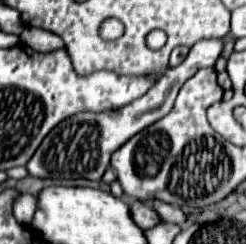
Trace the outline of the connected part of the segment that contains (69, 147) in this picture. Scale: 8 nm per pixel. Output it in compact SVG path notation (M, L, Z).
M200 40L190 48L190 54L186 60L166 70L166 74L138 100L108 112L78 112L66 120L62 120L56 128L50 130L50 134L42 140L36 154L26 164L30 176L36 178L86 178L86 180L100 180L110 164L110 156L134 134L150 126L152 122L166 116L176 100L178 90L182 84L192 78L200 68L212 68L218 56L222 54L224 44L222 40Z

